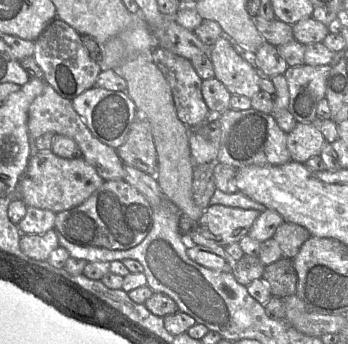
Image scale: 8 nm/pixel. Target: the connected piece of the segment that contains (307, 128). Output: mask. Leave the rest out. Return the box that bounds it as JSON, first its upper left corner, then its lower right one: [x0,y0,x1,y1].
[287,123,325,164]

